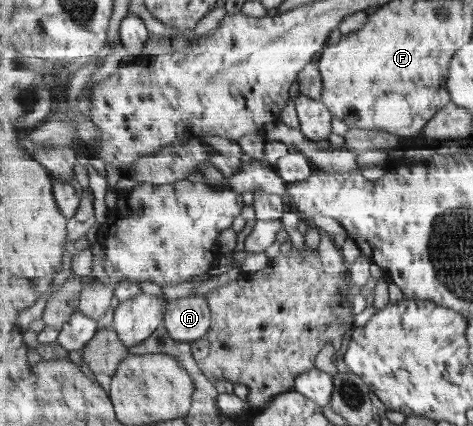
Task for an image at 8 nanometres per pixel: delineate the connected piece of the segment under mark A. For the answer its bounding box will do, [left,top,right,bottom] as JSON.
[164,294,211,343]

